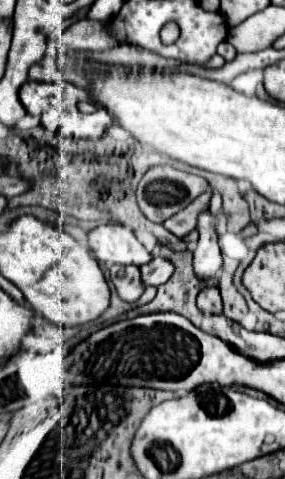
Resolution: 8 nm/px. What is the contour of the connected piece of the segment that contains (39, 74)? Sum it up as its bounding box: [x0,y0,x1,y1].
[30,56,64,82]

